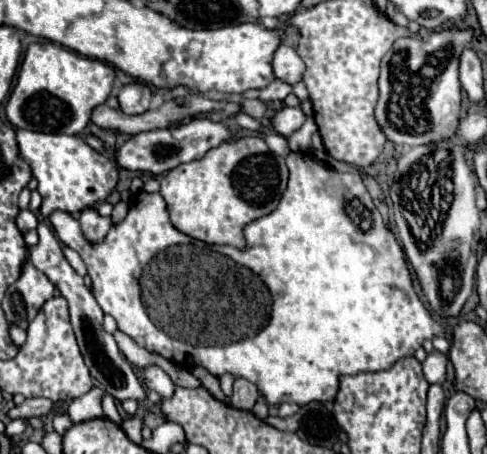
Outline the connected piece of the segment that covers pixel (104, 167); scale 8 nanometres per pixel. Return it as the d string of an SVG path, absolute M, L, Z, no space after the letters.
M17 130L19 156L25 160L39 182L39 194L43 198L41 212L49 216L55 210L77 214L97 200L105 200L117 184L117 166L115 162L89 148L79 136L65 134L45 134L33 130Z

